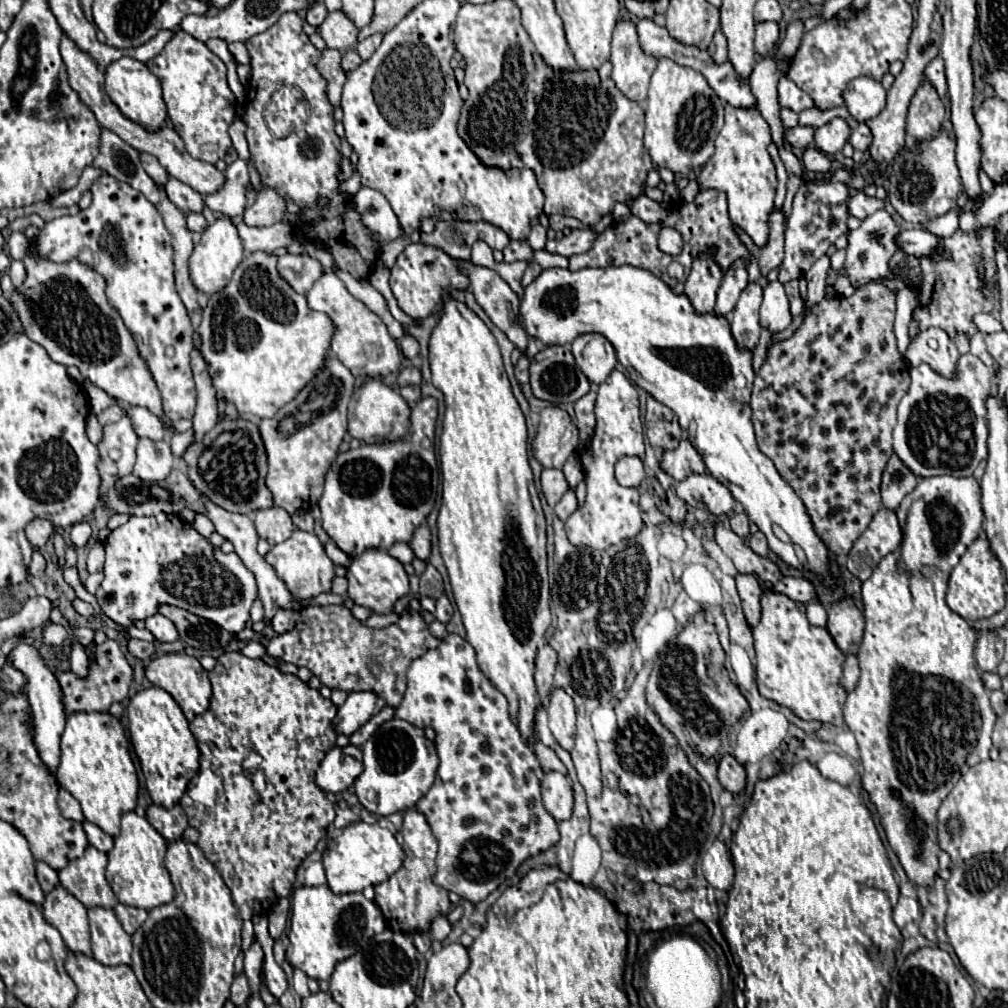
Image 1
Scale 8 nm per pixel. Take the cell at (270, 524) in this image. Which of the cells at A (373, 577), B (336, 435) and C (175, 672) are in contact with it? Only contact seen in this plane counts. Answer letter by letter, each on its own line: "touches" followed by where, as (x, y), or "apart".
A: apart
B: touches (284, 509)
C: apart

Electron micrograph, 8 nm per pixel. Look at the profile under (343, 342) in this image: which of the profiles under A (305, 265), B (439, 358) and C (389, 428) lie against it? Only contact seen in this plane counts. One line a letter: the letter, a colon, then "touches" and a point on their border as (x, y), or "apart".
A: touches (314, 283)
B: apart
C: touches (374, 377)

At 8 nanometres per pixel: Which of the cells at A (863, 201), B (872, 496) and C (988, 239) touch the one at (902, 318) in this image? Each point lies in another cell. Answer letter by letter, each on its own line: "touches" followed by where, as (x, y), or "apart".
A: apart
B: touches (894, 316)
C: touches (912, 290)

